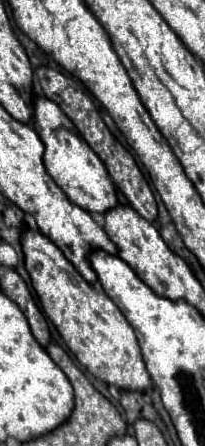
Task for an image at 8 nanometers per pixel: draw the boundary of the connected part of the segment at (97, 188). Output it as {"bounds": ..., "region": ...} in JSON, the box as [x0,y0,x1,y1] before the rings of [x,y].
{"bounds":[32,98,118,214],"region":[[[36,98],[32,126],[46,146],[44,166],[52,180],[60,186],[60,190],[70,198],[70,202],[74,202],[86,212],[98,214],[104,214],[118,206],[116,186],[108,176],[108,170],[104,168],[102,160],[92,152],[92,148],[88,148],[86,140],[78,134],[72,120],[68,120],[68,116],[56,104],[52,104],[46,98]]]}

